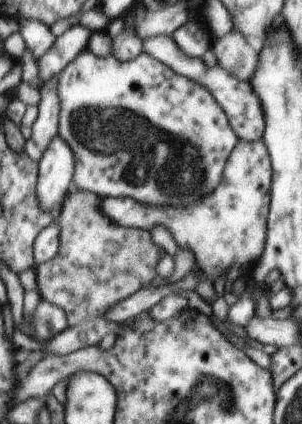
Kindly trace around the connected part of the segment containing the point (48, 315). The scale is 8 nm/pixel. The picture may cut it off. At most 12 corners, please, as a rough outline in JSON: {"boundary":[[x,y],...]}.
{"boundary":[[43,299],[32,314],[32,340],[52,340],[71,325],[62,306]]}

